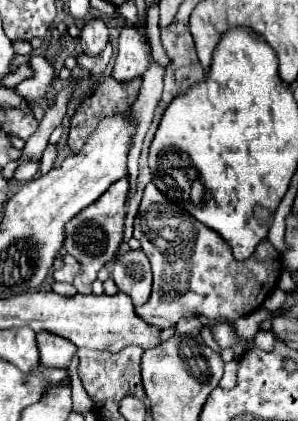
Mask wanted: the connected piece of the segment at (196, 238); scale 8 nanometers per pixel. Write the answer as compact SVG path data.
M153 182L143 190L133 236L141 242L153 268L151 298L143 306L137 306L137 314L157 328L171 328L181 318L189 316L229 322L247 316L263 306L275 290L281 274L281 256L269 240L257 246L253 254L255 258L239 262L217 232L203 226L175 202L167 200Z

